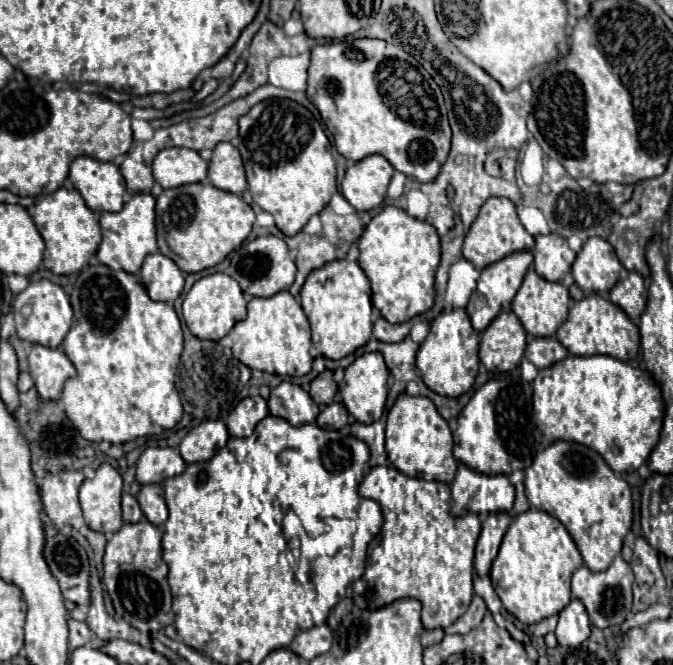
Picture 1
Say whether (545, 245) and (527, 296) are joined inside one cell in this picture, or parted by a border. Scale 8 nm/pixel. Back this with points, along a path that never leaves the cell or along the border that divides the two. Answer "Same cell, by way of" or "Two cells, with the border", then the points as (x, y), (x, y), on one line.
Two cells, with the border (532, 266), (535, 268), (535, 271), (542, 278), (544, 278), (544, 280), (549, 280), (550, 282), (564, 281)

